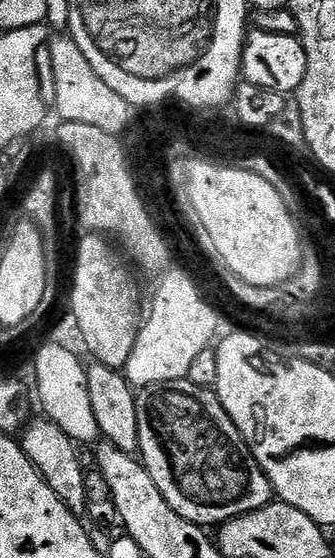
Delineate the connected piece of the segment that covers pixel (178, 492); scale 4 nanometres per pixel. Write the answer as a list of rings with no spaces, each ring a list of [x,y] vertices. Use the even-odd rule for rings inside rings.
[[[187,380],[144,387],[137,394],[137,415],[140,461],[151,480],[155,480],[155,488],[163,492],[167,504],[171,504],[179,516],[198,524],[220,524],[274,501],[273,486],[212,389],[196,386]]]

